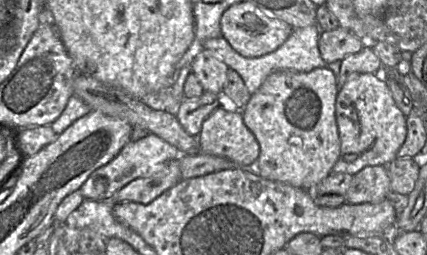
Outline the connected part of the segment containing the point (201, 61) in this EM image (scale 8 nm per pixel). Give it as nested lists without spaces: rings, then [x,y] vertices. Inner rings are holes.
[[[201,49],[192,61],[191,69],[205,92],[220,94],[230,68],[209,50]]]

